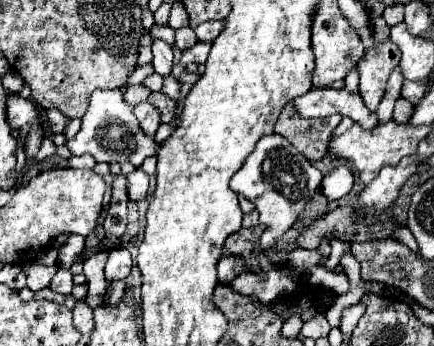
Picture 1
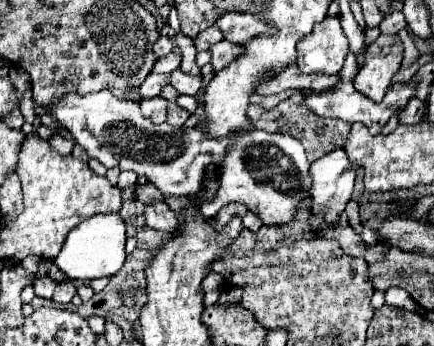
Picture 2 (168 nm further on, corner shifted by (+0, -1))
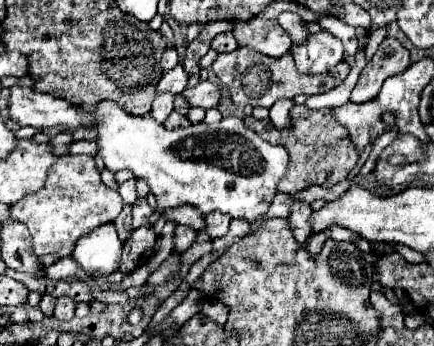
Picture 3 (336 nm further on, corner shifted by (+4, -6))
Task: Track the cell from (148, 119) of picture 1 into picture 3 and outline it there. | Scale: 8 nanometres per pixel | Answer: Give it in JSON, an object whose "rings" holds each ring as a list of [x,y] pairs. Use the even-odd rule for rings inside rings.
{"rings":[[[158,94],[152,104],[150,116],[162,124],[170,116],[170,112],[174,110],[174,98],[176,98],[174,94]]]}

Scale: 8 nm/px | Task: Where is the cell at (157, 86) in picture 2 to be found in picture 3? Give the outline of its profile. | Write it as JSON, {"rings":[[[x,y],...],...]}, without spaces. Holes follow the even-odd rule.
{"rings":[[[178,64],[176,68],[164,72],[162,80],[160,80],[158,86],[156,86],[156,92],[158,92],[158,94],[162,94],[162,92],[182,94],[184,88],[186,88],[186,84],[188,84],[188,74],[186,74],[186,70],[182,68],[182,64]]]}

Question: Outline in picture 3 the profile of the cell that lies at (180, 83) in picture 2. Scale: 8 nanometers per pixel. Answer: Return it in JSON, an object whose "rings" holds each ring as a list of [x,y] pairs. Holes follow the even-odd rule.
{"rings":[[[200,82],[194,88],[186,88],[184,96],[188,98],[190,106],[200,106],[200,108],[218,108],[220,106],[220,84],[212,84],[212,82]]]}

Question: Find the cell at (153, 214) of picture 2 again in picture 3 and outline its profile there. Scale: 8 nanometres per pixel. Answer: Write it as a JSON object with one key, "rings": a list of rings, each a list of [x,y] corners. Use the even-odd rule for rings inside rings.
{"rings":[[[176,226],[176,236],[174,236],[174,250],[184,252],[188,250],[196,240],[196,230],[190,226]]]}

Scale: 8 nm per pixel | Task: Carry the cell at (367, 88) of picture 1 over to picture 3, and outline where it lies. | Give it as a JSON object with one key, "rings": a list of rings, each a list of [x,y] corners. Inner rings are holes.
{"rings":[[[384,38],[374,58],[362,70],[358,84],[350,94],[350,100],[352,102],[372,100],[380,92],[386,78],[404,72],[408,66],[410,66],[408,50],[396,38]]]}

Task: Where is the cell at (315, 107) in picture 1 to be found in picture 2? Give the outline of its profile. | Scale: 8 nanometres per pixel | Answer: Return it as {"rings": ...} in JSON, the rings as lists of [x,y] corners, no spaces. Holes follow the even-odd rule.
{"rings":[[[350,53],[350,55],[346,57],[344,69],[342,69],[340,79],[336,81],[336,85],[330,87],[328,91],[320,91],[320,93],[306,95],[306,107],[310,107],[310,111],[314,111],[314,113],[320,115],[320,117],[336,117],[336,119],[342,119],[342,121],[346,121],[346,123],[356,123],[356,121],[360,121],[360,123],[364,123],[364,125],[370,129],[372,135],[378,135],[378,133],[382,131],[382,127],[386,125],[386,121],[392,117],[392,113],[394,113],[396,109],[404,109],[406,103],[408,103],[408,99],[414,97],[414,87],[416,87],[416,85],[414,85],[414,83],[396,83],[396,85],[392,85],[392,87],[388,89],[386,97],[384,97],[380,103],[374,103],[372,99],[364,97],[362,93],[358,93],[358,91],[354,89],[354,83],[352,83],[352,81],[354,81],[356,73],[358,73],[358,63],[356,63],[354,55]]]}

